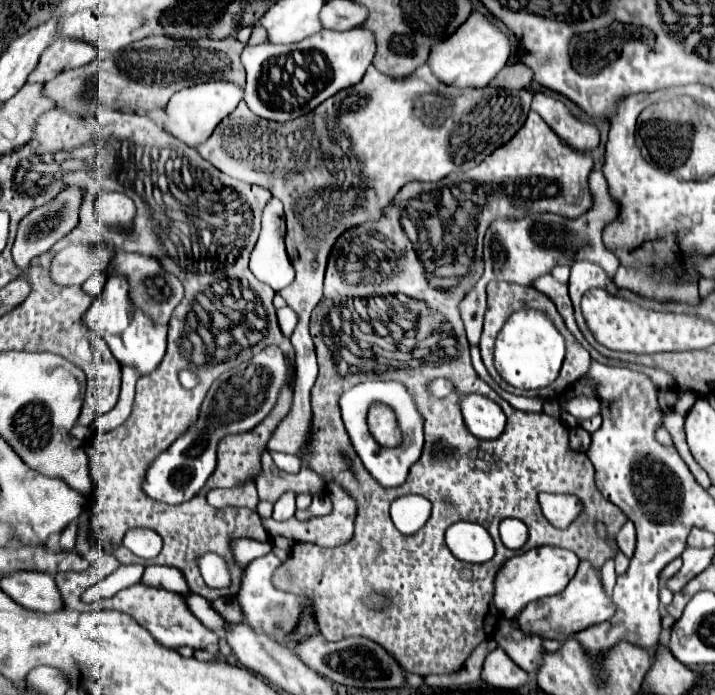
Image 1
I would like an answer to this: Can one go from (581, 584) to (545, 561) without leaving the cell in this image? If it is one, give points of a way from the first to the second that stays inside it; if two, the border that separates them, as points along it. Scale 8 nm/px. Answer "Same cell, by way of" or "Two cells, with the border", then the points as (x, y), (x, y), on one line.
Two cells, with the border (517, 618), (528, 603), (544, 597), (557, 595), (564, 591), (568, 583), (574, 578), (576, 571), (578, 571), (579, 560)

